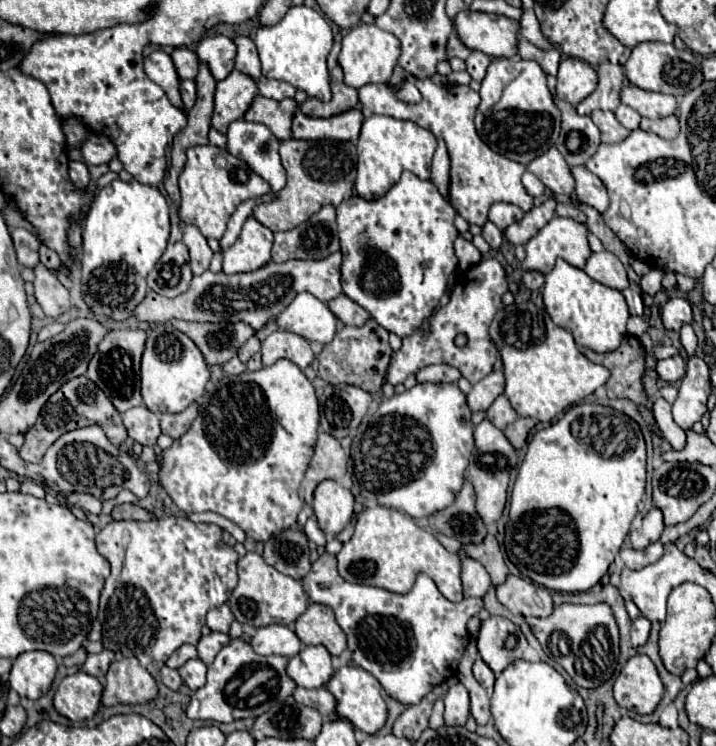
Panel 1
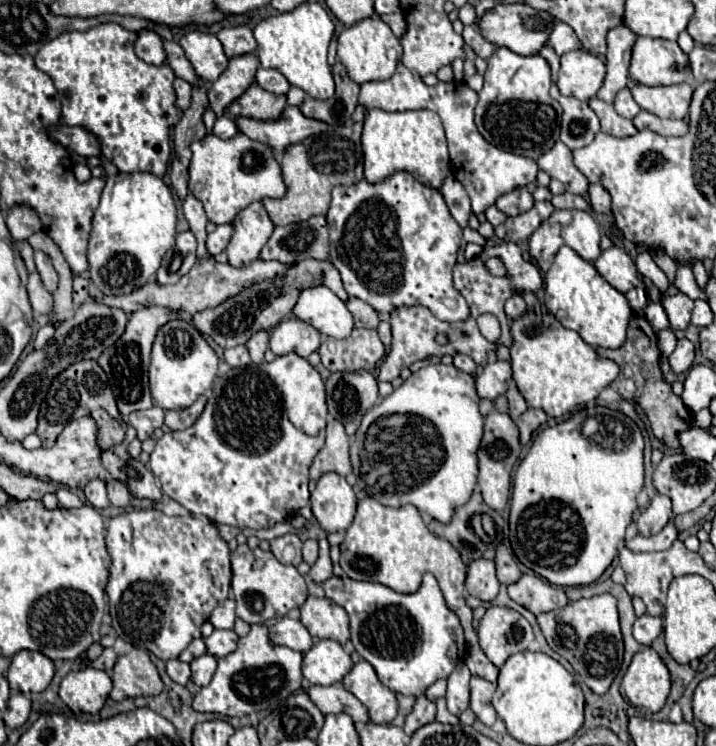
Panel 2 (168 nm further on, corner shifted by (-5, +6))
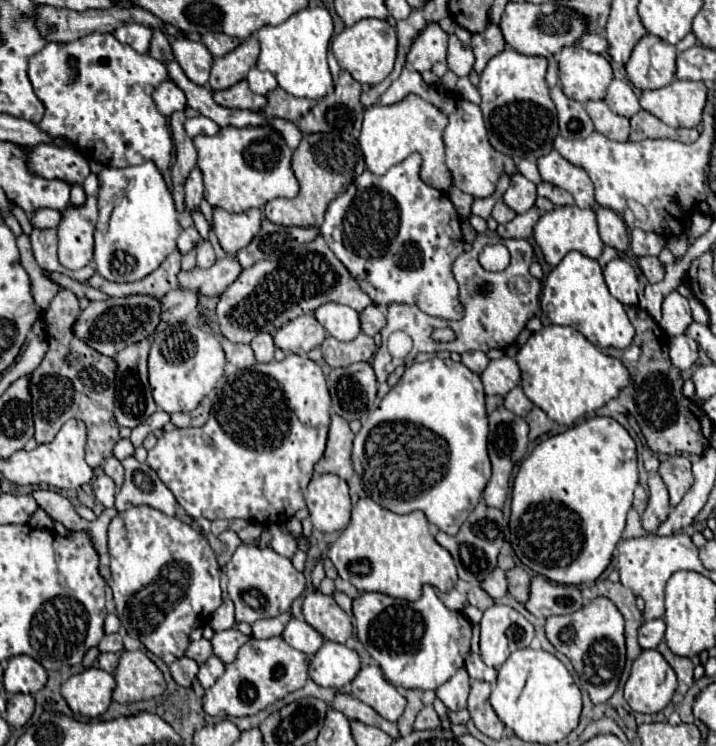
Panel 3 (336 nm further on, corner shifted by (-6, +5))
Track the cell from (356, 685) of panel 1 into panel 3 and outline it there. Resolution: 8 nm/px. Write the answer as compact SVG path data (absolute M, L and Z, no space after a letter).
M379 666L361 668L351 682L351 694L391 722L395 722L405 710L405 696L385 680Z

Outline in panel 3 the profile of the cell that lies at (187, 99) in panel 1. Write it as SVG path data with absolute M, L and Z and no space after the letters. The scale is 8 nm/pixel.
M165 80L155 88L153 102L163 116L171 116L175 110L183 110L187 106L185 94L171 80Z

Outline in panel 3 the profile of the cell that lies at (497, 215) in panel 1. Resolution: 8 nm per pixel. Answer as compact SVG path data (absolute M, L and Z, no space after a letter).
M513 174L511 176L511 186L507 188L507 192L503 196L503 202L509 208L513 208L517 214L523 214L535 204L535 198L537 198L535 184L521 174Z

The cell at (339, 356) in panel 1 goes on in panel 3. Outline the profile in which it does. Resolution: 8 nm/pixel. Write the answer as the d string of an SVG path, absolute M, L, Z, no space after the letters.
M359 334L351 342L339 342L333 336L327 336L325 342L321 344L323 358L331 368L351 366L355 362L369 362L373 358L375 350L377 350L377 346L375 346L373 338L367 334Z

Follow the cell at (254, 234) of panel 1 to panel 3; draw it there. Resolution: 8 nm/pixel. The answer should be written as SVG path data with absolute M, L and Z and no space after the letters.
M213 208L211 228L221 244L221 248L229 254L235 254L243 246L247 246L261 228L261 210L253 208L241 214L231 214L223 208Z

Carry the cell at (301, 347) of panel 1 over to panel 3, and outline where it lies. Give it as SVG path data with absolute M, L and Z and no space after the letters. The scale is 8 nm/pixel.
M307 314L281 326L275 334L275 346L289 354L305 356L309 350L319 348L325 336L327 330L315 320L315 316Z

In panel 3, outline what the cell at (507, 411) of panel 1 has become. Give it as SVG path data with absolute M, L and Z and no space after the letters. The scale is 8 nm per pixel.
M517 386L515 390L511 390L511 392L505 396L505 408L511 410L511 412L515 412L517 416L525 416L533 406L535 406L535 404L525 396L525 392L523 392L521 386Z

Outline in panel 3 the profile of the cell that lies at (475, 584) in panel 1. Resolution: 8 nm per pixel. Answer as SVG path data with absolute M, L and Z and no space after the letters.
M495 568L495 570L485 578L485 582L481 584L481 588L483 588L491 598L503 598L503 596L507 594L507 576L505 576L505 570Z

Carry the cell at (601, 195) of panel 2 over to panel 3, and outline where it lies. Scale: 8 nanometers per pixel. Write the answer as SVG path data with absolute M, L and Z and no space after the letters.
M597 208L597 224L599 224L599 236L607 246L613 246L619 252L627 252L629 248L629 234L623 218L615 214L609 208Z

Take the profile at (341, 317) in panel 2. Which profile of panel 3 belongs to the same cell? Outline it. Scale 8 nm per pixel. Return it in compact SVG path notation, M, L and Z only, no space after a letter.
M323 304L321 308L317 308L315 318L319 320L319 324L337 340L349 342L353 340L359 332L361 332L361 322L359 322L359 312L351 310L349 306L341 306L341 304Z

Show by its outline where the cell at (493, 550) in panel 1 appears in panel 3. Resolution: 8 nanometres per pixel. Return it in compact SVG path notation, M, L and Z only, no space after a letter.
M517 566L517 568L513 568L513 570L507 572L507 578L509 578L509 594L511 594L517 602L525 604L527 598L529 598L529 582L531 582L531 574Z

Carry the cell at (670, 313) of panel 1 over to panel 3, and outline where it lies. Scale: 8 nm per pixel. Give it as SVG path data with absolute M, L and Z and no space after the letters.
M677 290L669 292L663 300L663 318L659 326L667 332L667 336L679 336L685 334L687 326L693 322L689 300L681 296Z

